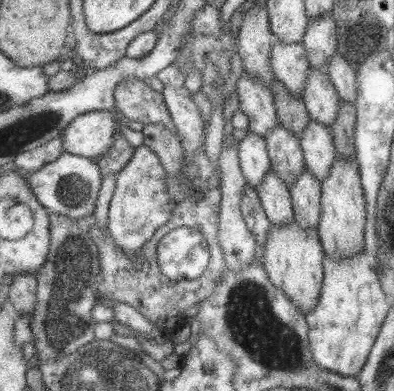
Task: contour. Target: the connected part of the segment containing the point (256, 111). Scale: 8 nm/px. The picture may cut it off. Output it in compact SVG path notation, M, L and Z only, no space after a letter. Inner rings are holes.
M245 71L237 80L236 88L239 108L249 119L249 131L267 139L267 134L279 125L272 89Z

